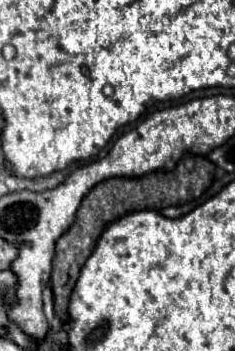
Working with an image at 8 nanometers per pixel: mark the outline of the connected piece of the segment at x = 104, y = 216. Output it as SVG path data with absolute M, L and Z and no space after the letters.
M187 155L177 163L177 167L173 171L155 171L155 173L149 173L149 175L137 177L137 179L107 179L107 181L95 185L93 191L83 199L83 203L77 211L75 223L57 241L57 249L55 249L51 289L55 295L55 313L61 319L61 323L69 321L67 305L69 305L71 291L79 279L79 271L81 271L83 263L93 253L97 239L101 237L105 227L109 223L121 219L123 215L127 215L129 211L145 211L145 209L161 211L171 205L183 205L187 201L199 199L203 195L203 191L211 185L213 171L215 171L215 165L211 165L211 161L207 161L207 157Z

